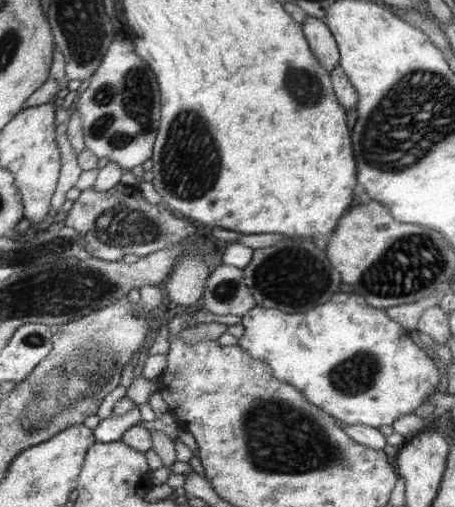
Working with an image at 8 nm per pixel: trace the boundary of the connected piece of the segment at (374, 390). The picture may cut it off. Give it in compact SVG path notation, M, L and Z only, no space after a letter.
M335 294L331 302L298 314L255 306L241 318L244 333L238 345L254 358L262 358L275 378L303 390L306 398L311 398L315 406L321 406L338 422L375 428L393 424L399 417L413 414L419 406L427 404L426 398L439 388L439 372L433 360L409 338L402 324L394 322L387 310L372 307L365 300L359 294Z

